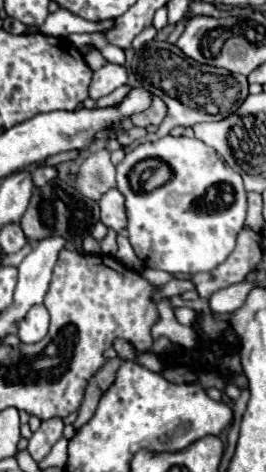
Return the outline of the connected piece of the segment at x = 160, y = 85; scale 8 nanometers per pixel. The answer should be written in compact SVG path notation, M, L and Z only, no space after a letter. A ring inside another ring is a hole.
M149 41L139 57L137 65L137 79L139 83L167 105L167 117L161 121L157 135L163 137L169 133L169 129L183 125L193 127L201 121L221 121L227 115L235 113L237 107L245 101L249 95L247 91L247 77L245 75L233 75L227 69L201 65L187 55L177 45L171 45L167 41Z

